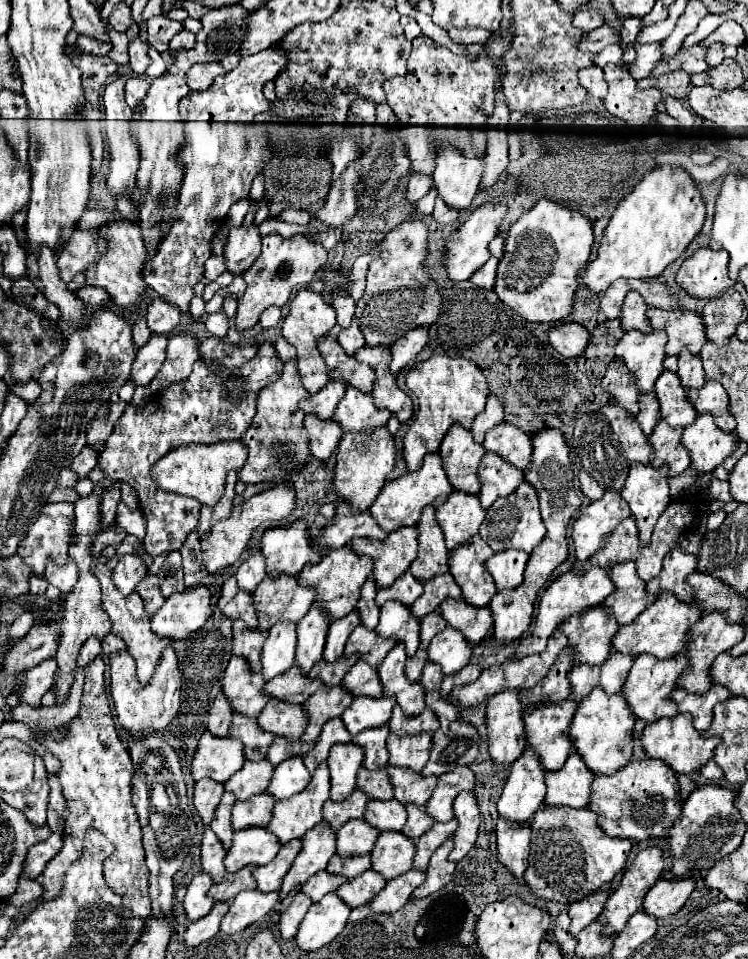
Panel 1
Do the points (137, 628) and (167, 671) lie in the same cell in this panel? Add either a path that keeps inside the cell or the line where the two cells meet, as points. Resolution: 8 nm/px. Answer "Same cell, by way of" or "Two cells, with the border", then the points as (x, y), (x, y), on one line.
Two cells, with the border (126, 650), (136, 661), (136, 674), (139, 681), (146, 685), (150, 683), (154, 672), (157, 670), (162, 652), (172, 646)

